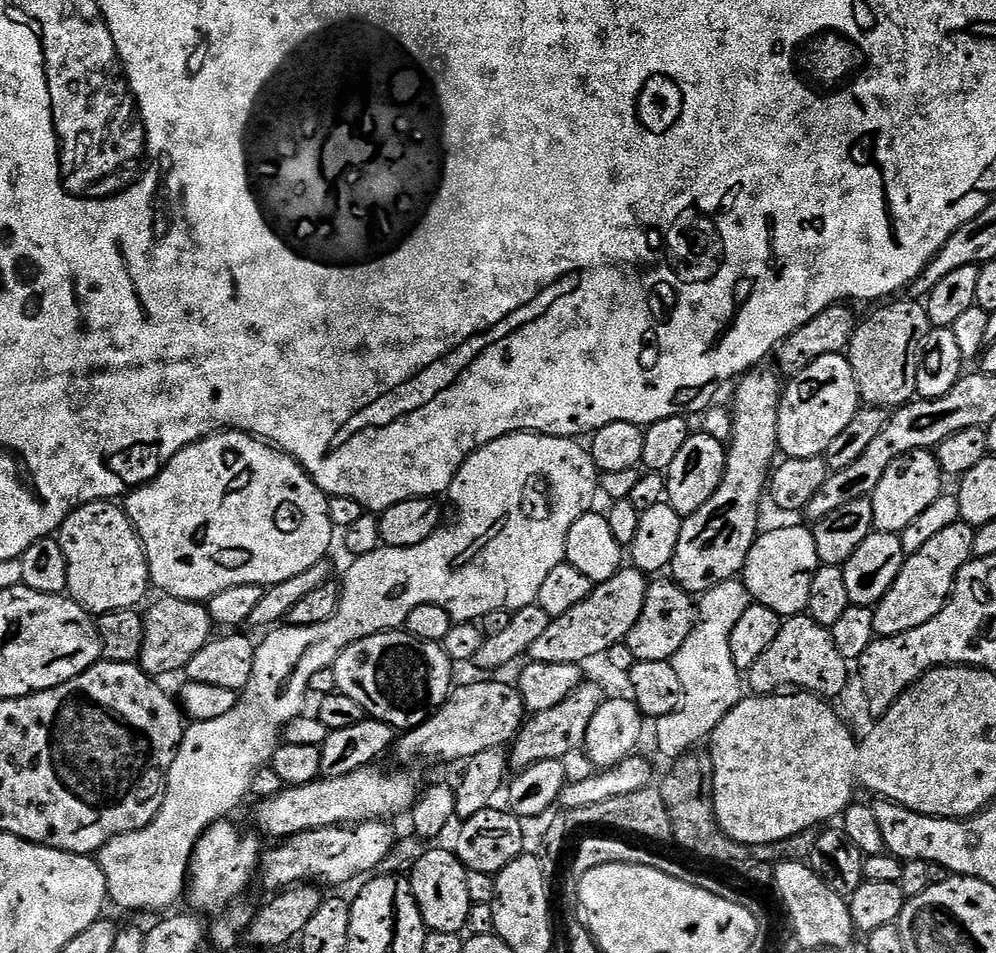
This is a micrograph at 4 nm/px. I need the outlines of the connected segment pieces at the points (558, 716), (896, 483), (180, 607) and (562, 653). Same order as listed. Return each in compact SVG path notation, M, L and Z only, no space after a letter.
M585 682L578 686L578 690L574 690L574 694L570 694L570 698L566 698L566 702L558 702L558 706L550 710L535 713L517 732L515 740L511 741L511 767L523 770L538 762L563 760L566 754L570 754L570 750L583 748L586 730L590 730L590 722L604 705L605 699L602 685Z
M914 450L910 454L902 454L902 458L894 458L886 474L882 474L882 482L878 482L872 491L871 501L874 506L875 531L895 532L906 530L922 510L926 510L945 491L946 477L940 463L932 450Z
M160 598L149 612L143 613L144 633L138 663L149 676L161 678L171 672L183 673L190 658L202 650L214 636L214 625L207 607L195 600Z
M631 566L621 567L614 578L595 585L592 593L578 602L574 610L566 610L566 614L553 618L538 642L530 646L528 656L538 662L570 662L584 666L595 656L611 653L615 644L623 645L630 630L634 630L646 602L649 583L645 573Z

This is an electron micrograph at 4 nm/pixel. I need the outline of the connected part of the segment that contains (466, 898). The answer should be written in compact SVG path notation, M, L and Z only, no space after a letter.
M432 846L427 849L422 858L418 859L417 865L414 866L410 873L410 883L412 893L416 899L418 910L424 919L424 927L428 932L441 932L442 934L454 934L455 932L463 933L468 926L470 910L472 909L472 900L470 898L469 887L467 886L468 869L460 859L456 857L455 851Z

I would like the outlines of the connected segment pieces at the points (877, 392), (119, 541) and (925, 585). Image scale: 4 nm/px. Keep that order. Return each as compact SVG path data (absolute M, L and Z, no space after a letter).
M904 298L893 299L880 306L885 308L878 309L873 316L860 320L846 353L858 382L860 399L869 408L895 410L917 399L920 357L934 326L927 307L919 299L900 299Z
M95 500L74 510L61 526L58 539L66 554L67 595L90 614L135 609L150 589L148 559L136 527L119 503Z
M959 523L946 526L935 538L930 538L922 550L911 553L905 559L894 586L882 597L874 608L874 626L877 637L908 636L919 633L930 618L939 614L952 599L952 587L956 585L962 566L974 556L977 529L971 524Z

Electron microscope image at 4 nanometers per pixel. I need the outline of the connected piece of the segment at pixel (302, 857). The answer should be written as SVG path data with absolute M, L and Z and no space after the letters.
M365 820L362 824L349 824L338 828L319 828L309 832L299 832L296 836L290 836L279 841L277 848L272 848L262 856L262 880L272 890L283 890L293 886L299 886L305 882L315 882L317 885L340 884L346 886L355 875L363 872L375 873L379 863L391 853L398 839L398 832L391 828L391 823L382 820Z

